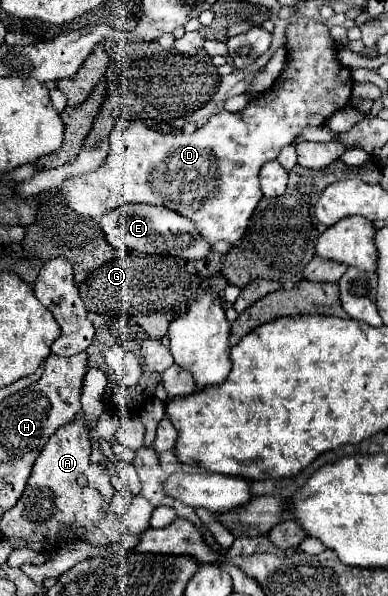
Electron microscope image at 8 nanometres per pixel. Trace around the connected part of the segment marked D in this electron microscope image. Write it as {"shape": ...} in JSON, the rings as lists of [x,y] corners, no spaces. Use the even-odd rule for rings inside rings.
{"shape":[[[295,19],[287,27],[287,47],[293,53],[287,57],[287,65],[281,77],[273,83],[273,87],[259,95],[249,107],[239,113],[217,113],[195,133],[177,133],[163,135],[149,129],[141,121],[119,121],[109,135],[109,155],[101,167],[91,173],[69,177],[63,181],[53,193],[67,207],[81,207],[81,217],[101,219],[103,213],[117,209],[123,203],[149,203],[149,205],[165,205],[167,209],[175,209],[183,217],[191,217],[201,237],[215,245],[217,241],[227,241],[229,245],[237,245],[241,241],[249,217],[253,215],[257,203],[263,193],[259,189],[259,169],[265,161],[271,161],[279,155],[281,147],[289,145],[297,139],[297,133],[305,125],[323,125],[337,109],[343,109],[351,97],[351,69],[335,63],[335,47],[329,37],[329,29],[323,23],[313,19]]]}

